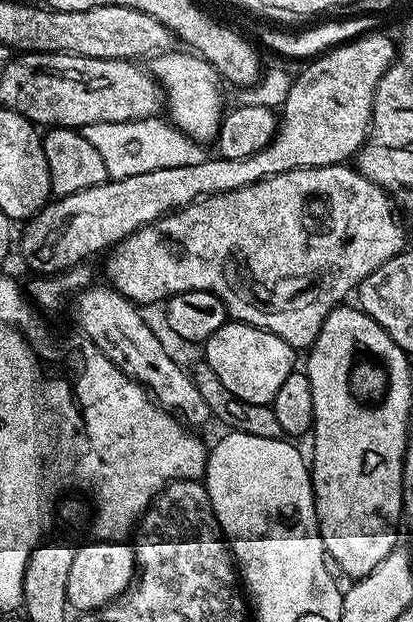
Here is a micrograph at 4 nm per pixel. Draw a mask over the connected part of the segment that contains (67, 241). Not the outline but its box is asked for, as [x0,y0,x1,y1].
[20,32,396,276]

